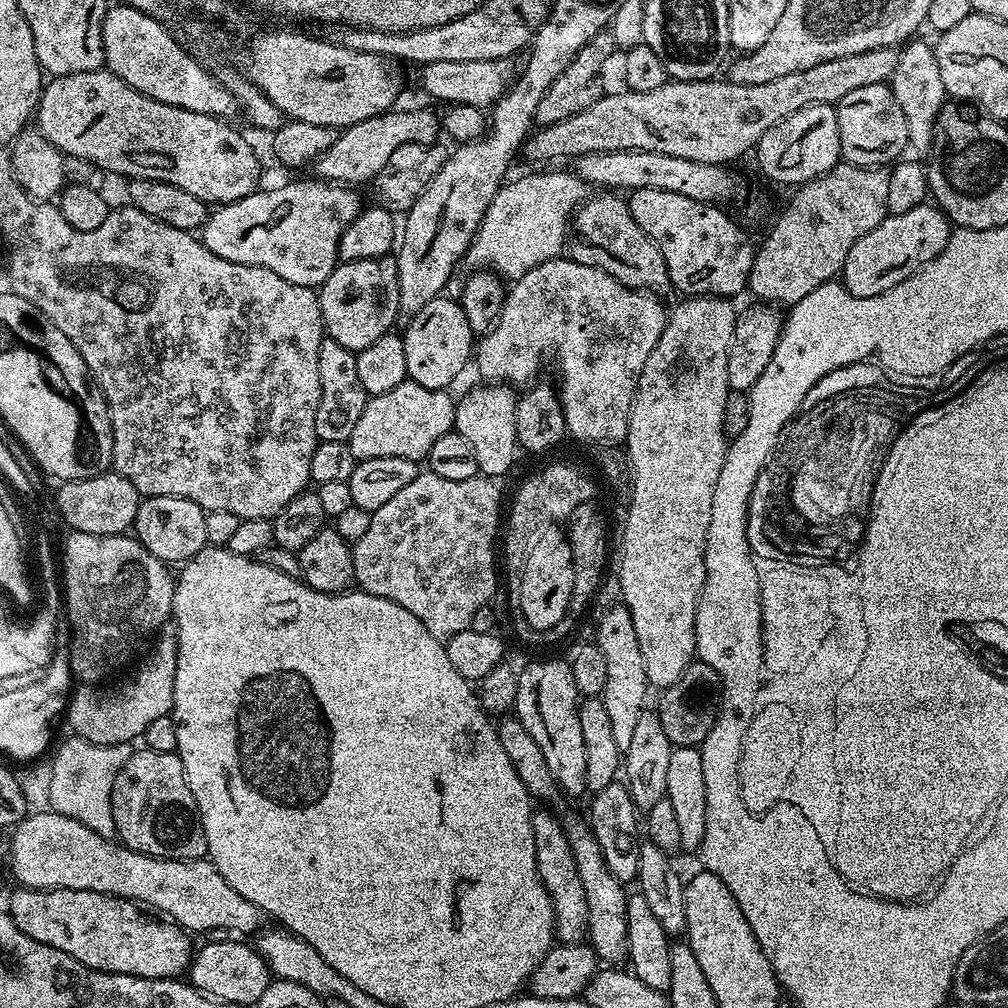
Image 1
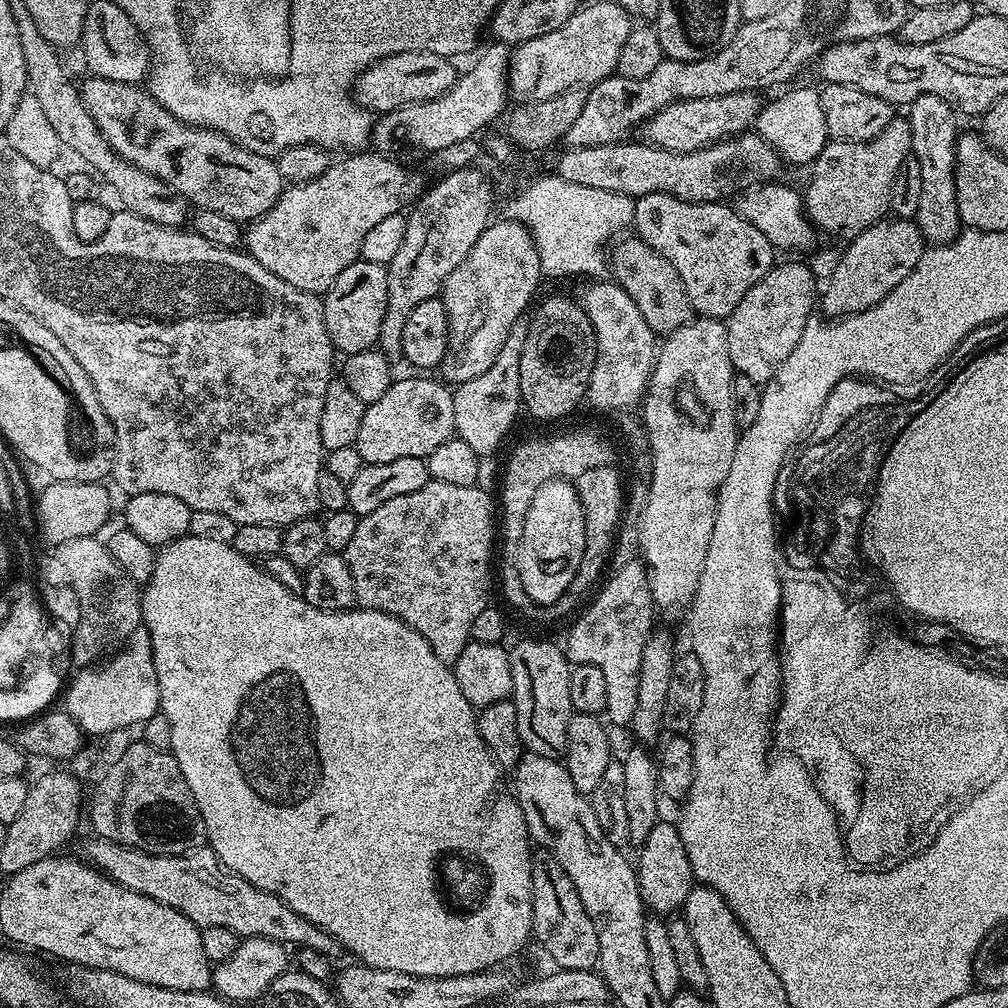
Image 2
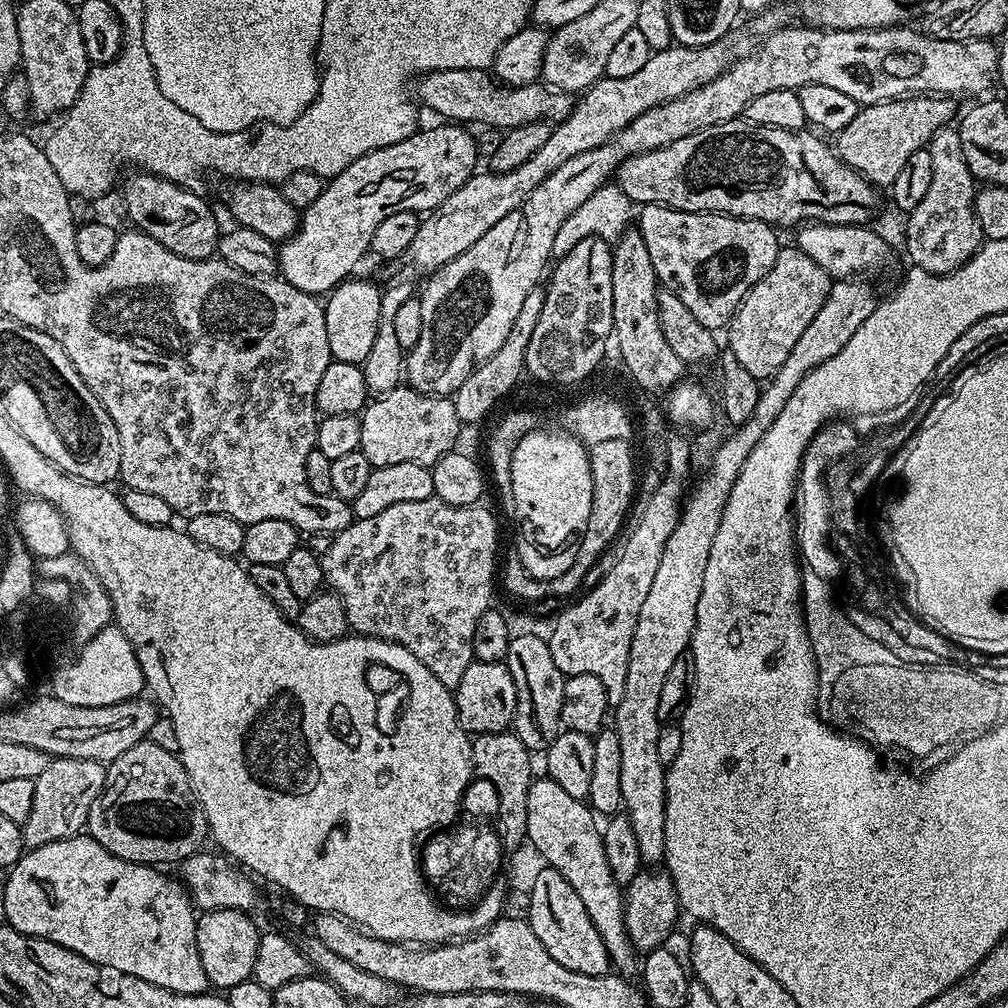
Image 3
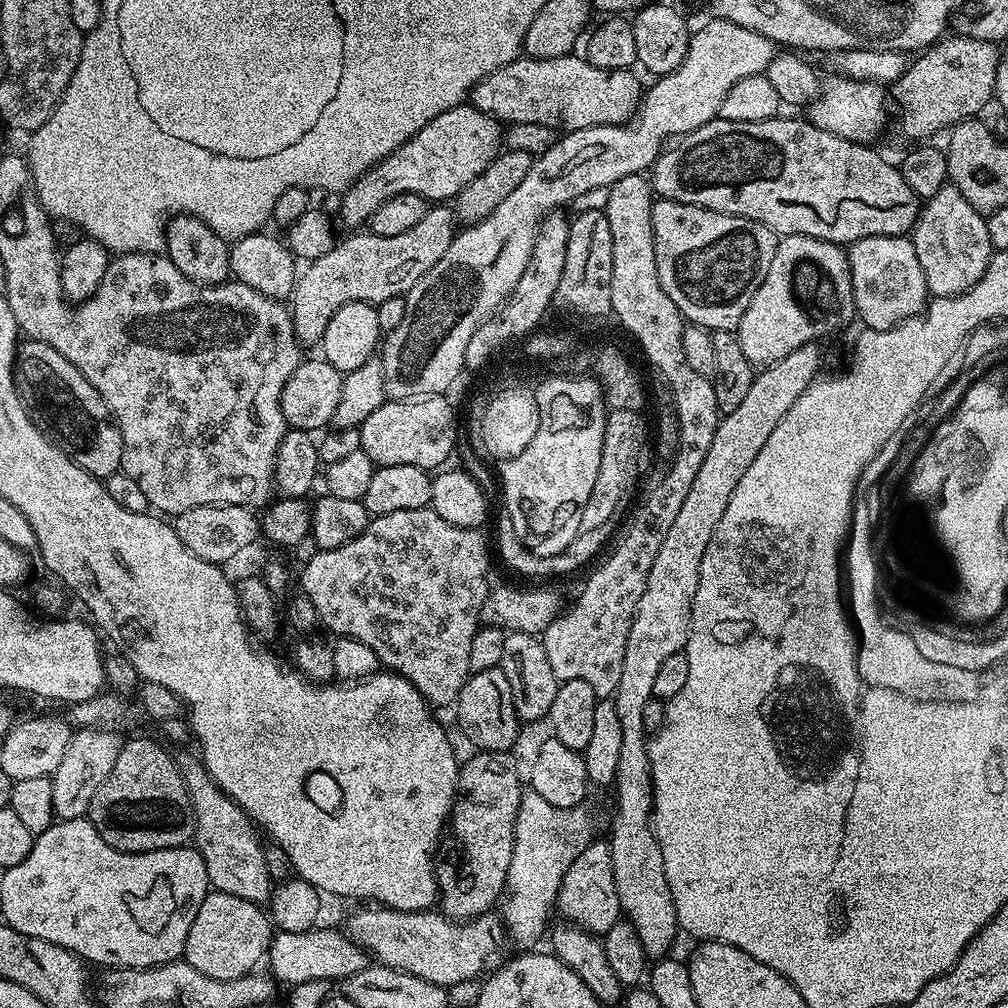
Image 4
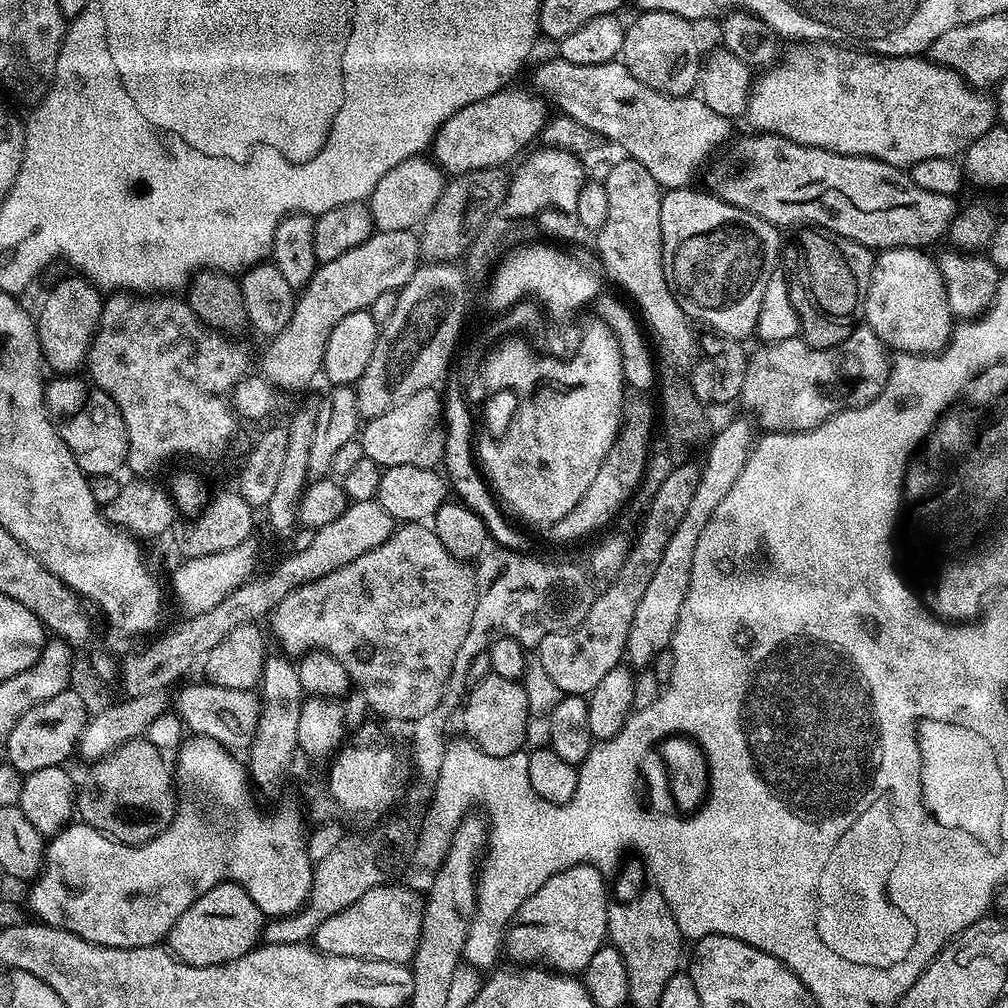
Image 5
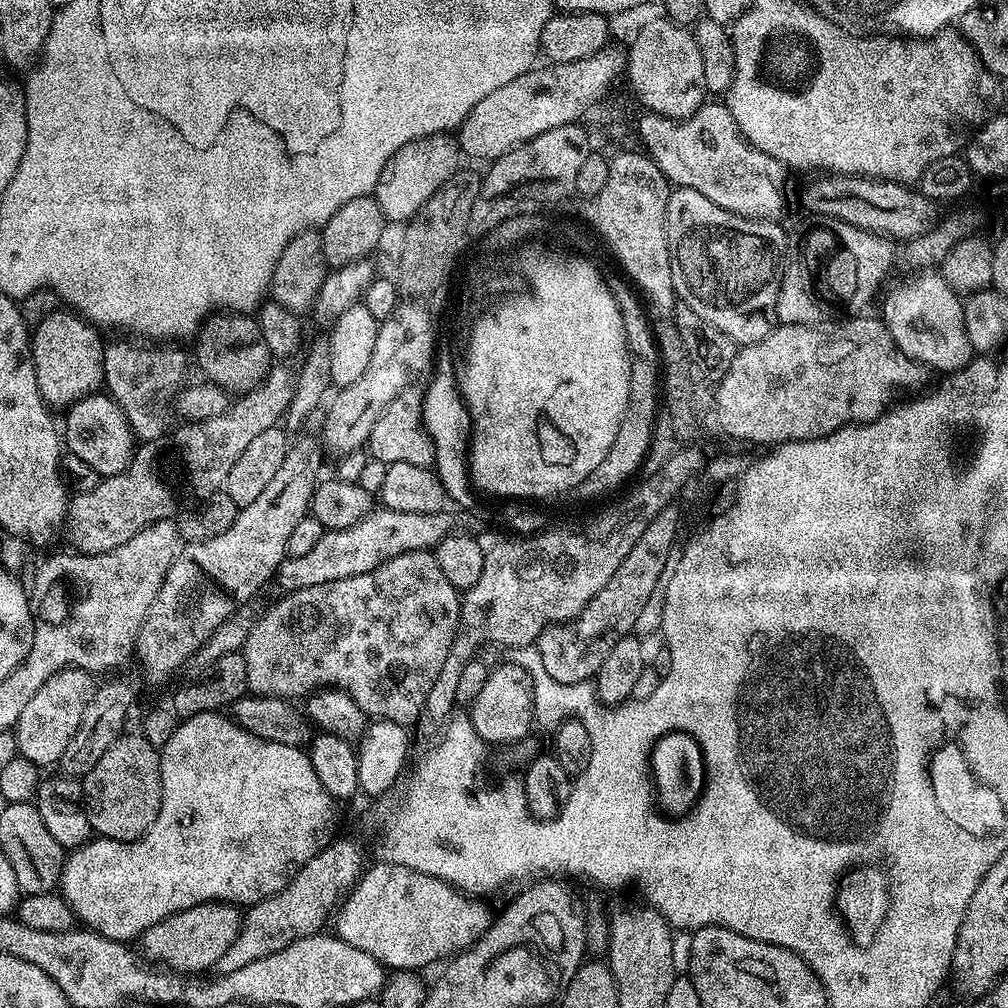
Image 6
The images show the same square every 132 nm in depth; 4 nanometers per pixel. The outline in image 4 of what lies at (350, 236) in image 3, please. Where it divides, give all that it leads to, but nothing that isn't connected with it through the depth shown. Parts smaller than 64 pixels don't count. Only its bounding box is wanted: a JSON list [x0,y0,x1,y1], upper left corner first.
[339,103,501,230]

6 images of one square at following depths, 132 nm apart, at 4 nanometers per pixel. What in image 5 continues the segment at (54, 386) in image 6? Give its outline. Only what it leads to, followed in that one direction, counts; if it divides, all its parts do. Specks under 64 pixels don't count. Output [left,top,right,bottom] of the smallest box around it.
[35,274,104,374]

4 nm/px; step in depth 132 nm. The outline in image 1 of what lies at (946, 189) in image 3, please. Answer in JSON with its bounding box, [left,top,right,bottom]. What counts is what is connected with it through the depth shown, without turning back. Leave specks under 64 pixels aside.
[890,38,946,145]

